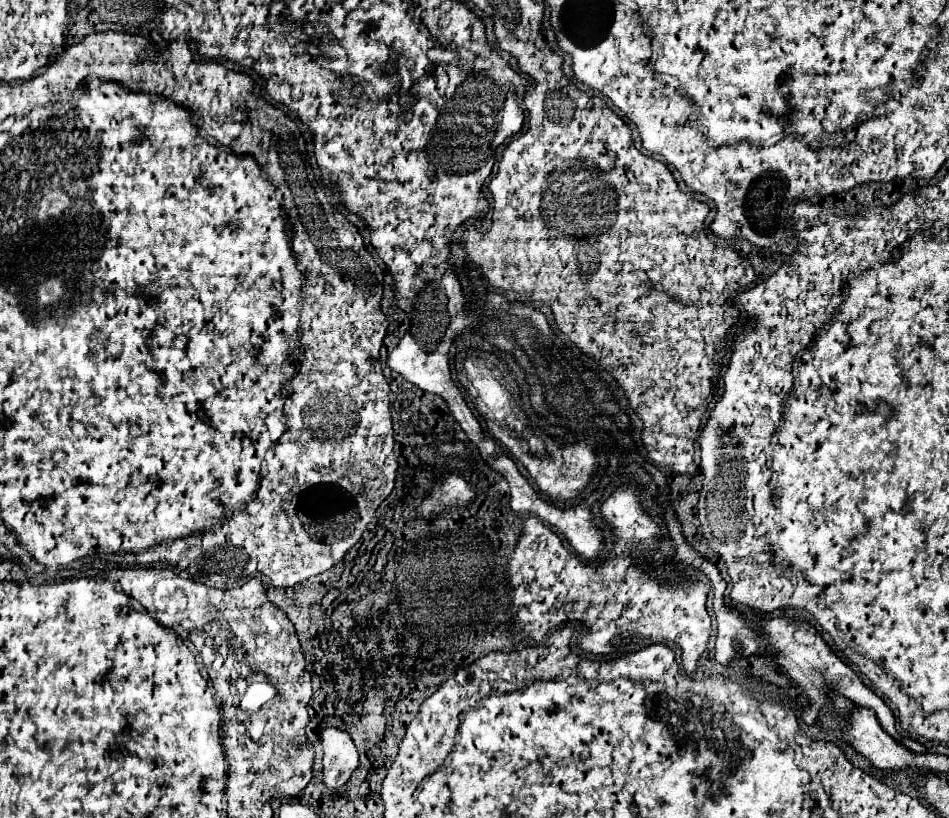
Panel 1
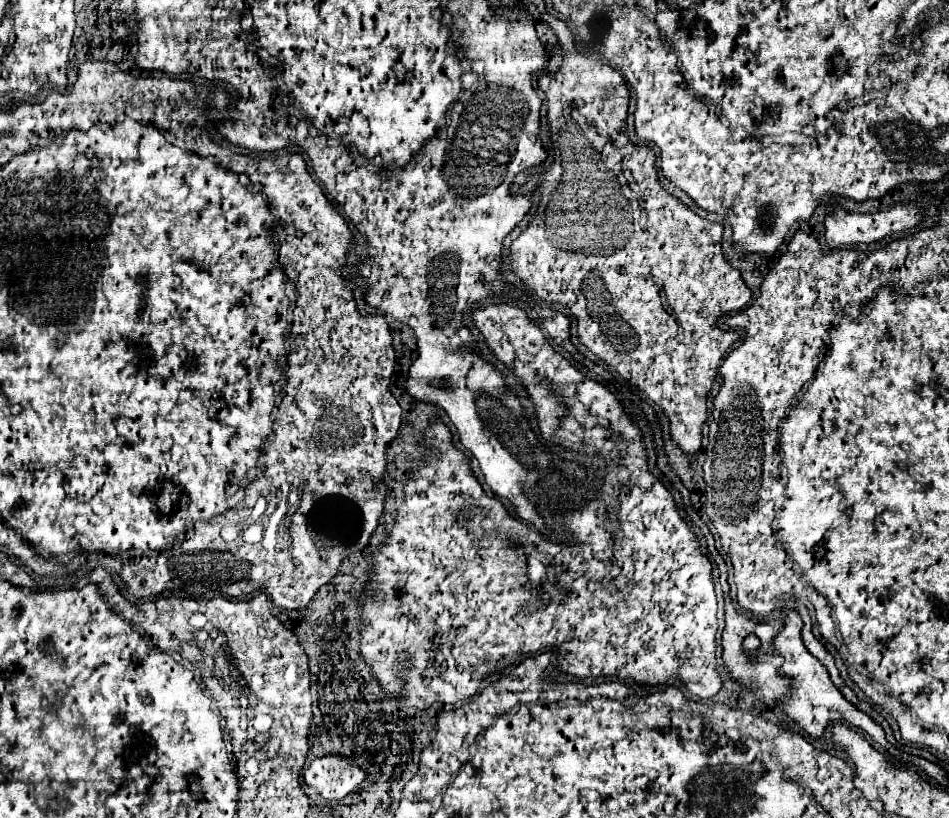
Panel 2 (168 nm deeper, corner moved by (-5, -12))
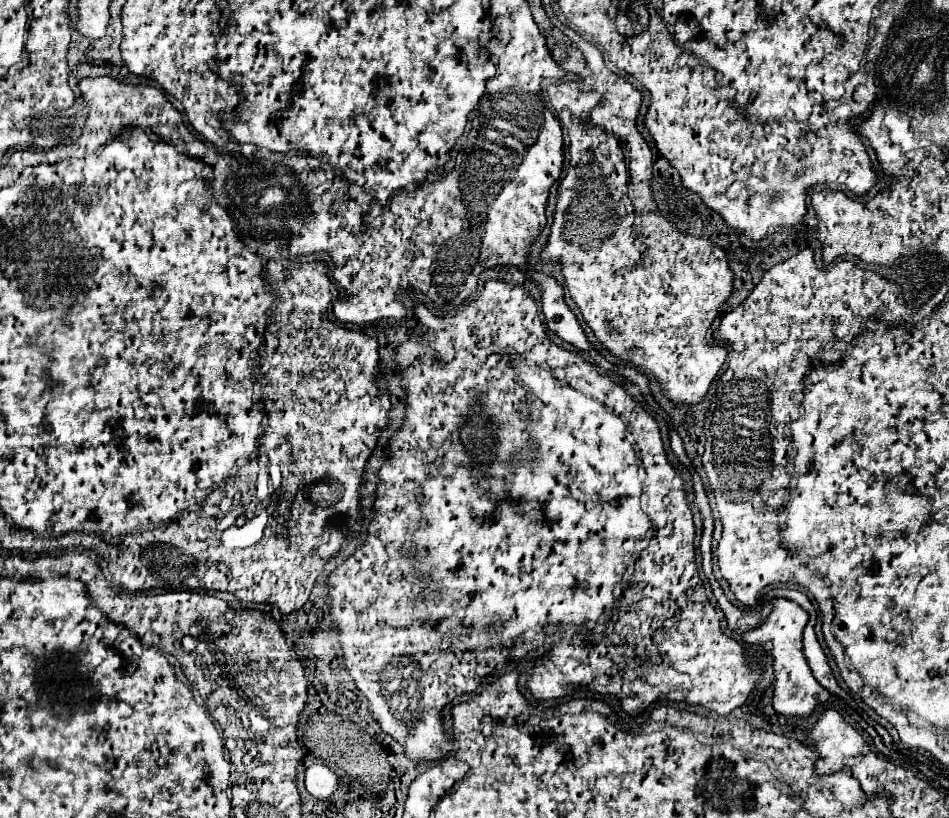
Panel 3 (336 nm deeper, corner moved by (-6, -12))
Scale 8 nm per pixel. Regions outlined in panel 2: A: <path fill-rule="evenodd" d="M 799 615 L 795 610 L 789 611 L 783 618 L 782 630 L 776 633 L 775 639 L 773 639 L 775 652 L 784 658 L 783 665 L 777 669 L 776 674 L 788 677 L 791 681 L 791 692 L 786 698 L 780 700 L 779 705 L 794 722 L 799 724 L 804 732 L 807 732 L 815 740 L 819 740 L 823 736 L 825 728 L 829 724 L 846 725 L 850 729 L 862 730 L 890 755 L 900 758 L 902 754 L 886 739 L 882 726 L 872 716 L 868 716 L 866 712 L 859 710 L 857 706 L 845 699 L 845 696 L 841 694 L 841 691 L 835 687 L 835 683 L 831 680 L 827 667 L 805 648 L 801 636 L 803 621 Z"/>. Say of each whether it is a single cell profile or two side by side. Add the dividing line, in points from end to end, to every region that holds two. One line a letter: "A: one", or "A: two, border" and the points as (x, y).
A: one

